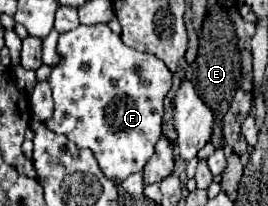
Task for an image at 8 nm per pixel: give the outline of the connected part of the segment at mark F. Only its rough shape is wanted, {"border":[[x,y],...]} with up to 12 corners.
{"border":[[101,23],[59,37],[47,121],[143,171],[173,73]]}

